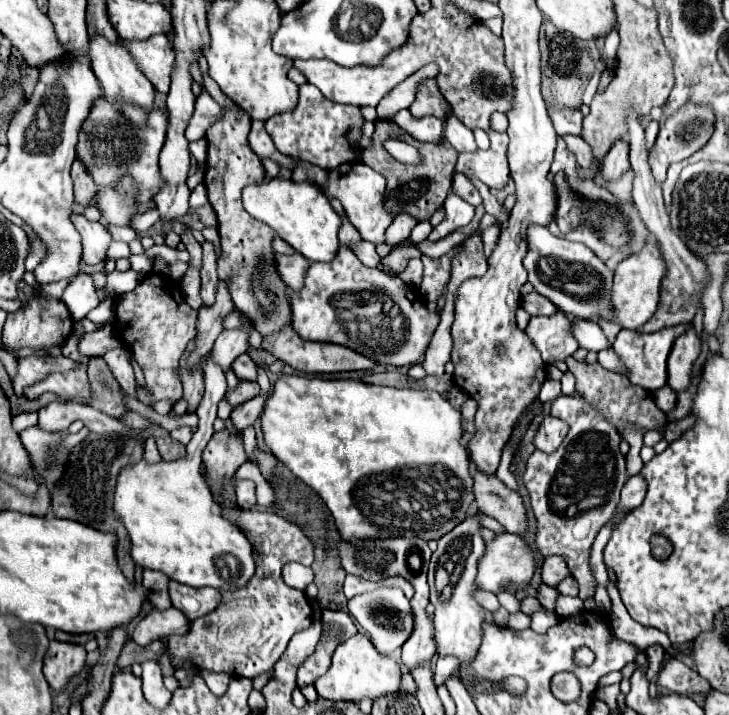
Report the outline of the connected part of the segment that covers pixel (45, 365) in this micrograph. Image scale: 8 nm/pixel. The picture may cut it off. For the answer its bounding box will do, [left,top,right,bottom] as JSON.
[13,356,79,398]

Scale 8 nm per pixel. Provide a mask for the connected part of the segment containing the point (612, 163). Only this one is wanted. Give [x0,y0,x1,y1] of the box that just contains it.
[603,138,629,178]

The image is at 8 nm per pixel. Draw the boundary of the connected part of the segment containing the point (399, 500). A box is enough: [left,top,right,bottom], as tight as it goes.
[261,376,475,542]

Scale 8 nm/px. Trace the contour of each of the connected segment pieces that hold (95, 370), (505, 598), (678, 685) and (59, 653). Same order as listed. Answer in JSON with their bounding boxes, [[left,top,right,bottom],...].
[[87,358,127,418],[499,592,521,614],[659,658,711,694],[43,640,85,692]]

